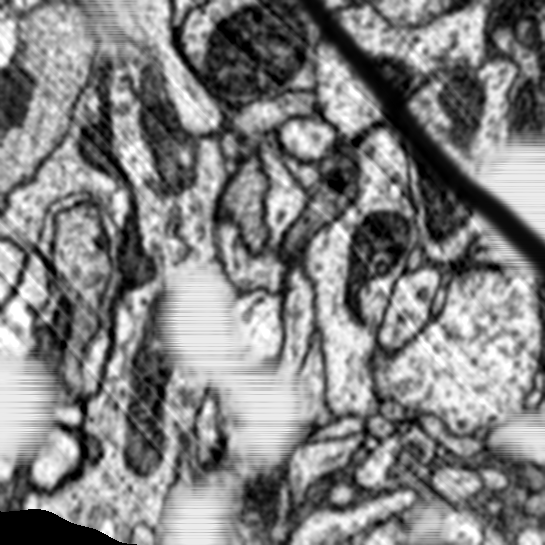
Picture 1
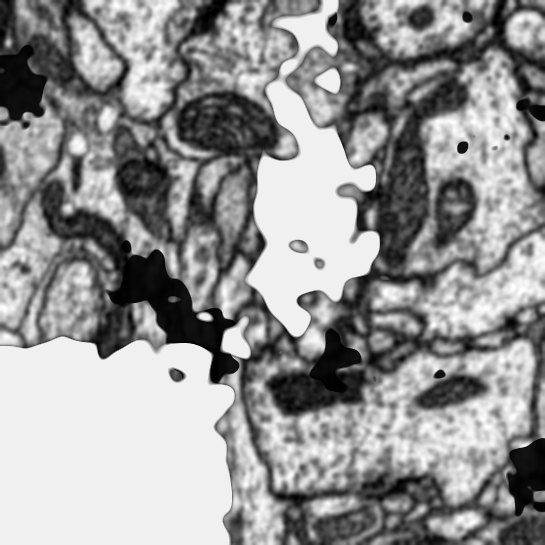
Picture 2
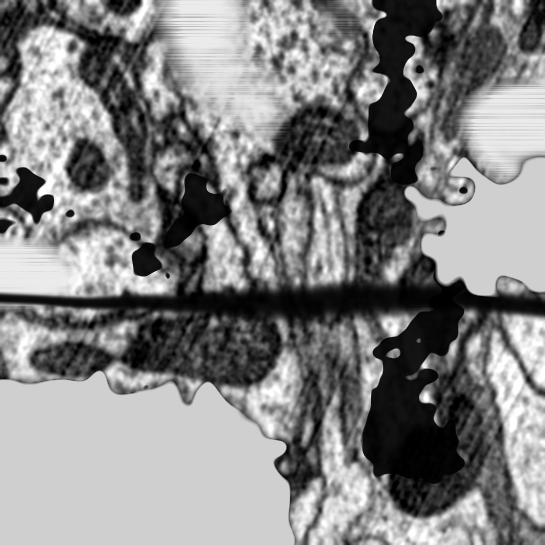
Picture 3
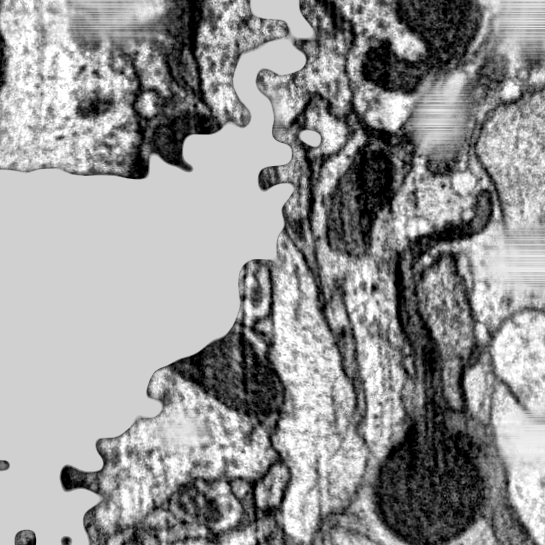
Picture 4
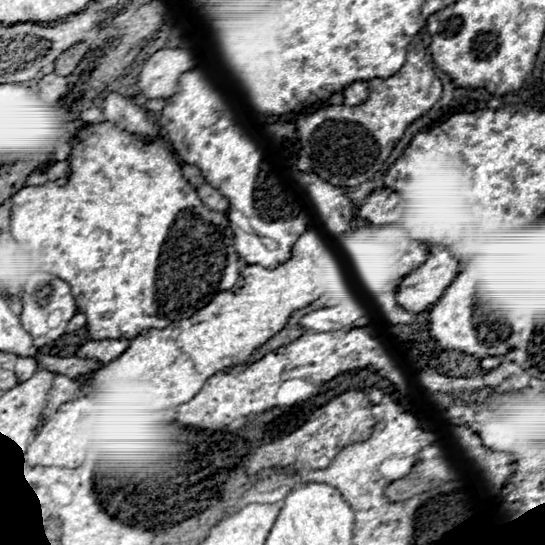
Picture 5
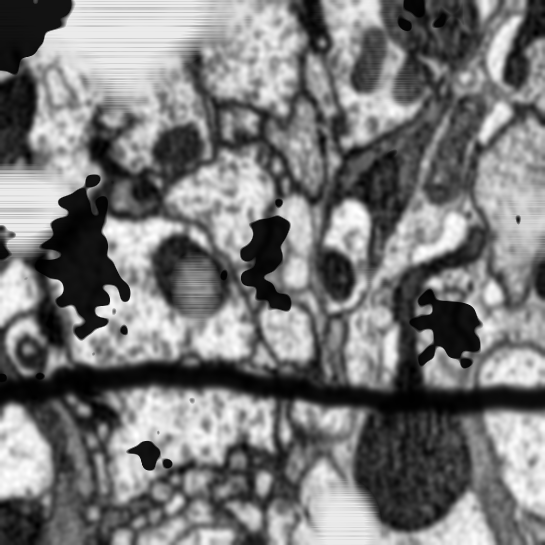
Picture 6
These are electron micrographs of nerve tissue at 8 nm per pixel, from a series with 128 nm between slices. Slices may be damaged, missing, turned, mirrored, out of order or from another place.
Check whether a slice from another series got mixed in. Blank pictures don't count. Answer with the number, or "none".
none

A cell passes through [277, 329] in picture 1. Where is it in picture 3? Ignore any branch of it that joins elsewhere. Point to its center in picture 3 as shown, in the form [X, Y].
[103, 281]

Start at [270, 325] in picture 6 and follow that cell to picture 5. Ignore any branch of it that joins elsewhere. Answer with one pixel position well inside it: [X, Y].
[163, 368]

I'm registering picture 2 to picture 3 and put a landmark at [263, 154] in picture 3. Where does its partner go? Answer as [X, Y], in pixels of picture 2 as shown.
[274, 143]

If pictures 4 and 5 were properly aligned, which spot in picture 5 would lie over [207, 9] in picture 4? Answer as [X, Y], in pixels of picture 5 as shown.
[484, 112]

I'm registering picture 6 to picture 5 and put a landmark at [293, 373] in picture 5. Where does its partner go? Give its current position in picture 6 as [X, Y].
[375, 353]

